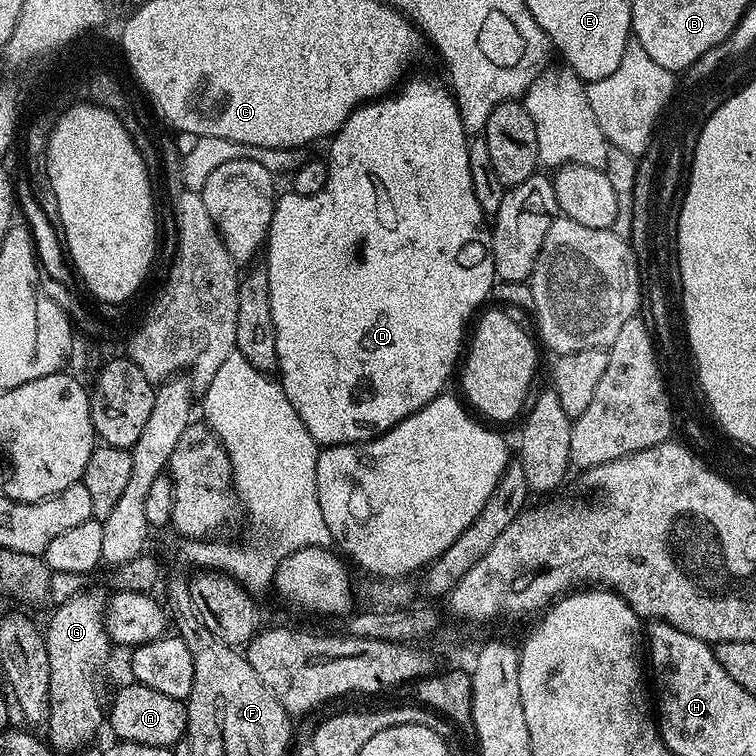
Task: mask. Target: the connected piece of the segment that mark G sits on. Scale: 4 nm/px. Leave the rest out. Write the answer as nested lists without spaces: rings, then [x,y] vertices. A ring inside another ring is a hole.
[[[89,587],[80,592],[70,602],[55,605],[52,617],[48,620],[48,628],[43,629],[46,654],[50,658],[50,692],[48,698],[48,723],[46,725],[47,743],[57,753],[79,753],[80,749],[87,748],[100,732],[100,724],[105,723],[106,712],[100,709],[100,692],[96,689],[96,672],[100,672],[108,664],[108,651],[114,648],[108,638],[108,631],[104,628],[104,610],[106,607],[105,593]]]

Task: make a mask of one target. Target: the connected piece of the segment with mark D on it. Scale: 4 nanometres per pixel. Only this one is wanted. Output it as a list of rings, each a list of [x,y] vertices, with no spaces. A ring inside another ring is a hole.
[[[416,76],[413,80],[408,78],[391,94],[355,108],[339,132],[331,137],[332,149],[326,155],[328,177],[324,189],[313,196],[281,195],[272,215],[266,241],[266,267],[270,286],[270,310],[274,314],[274,330],[278,342],[278,379],[286,398],[290,398],[290,406],[298,410],[298,418],[302,418],[306,430],[310,430],[317,445],[359,444],[375,440],[377,436],[398,426],[398,422],[402,422],[410,414],[422,410],[422,406],[429,404],[434,397],[441,395],[445,391],[444,383],[452,376],[452,367],[455,364],[457,367],[461,359],[466,329],[474,313],[481,307],[479,304],[484,299],[489,299],[496,280],[490,232],[485,227],[486,217],[471,188],[470,161],[467,158],[470,136],[462,126],[455,95],[441,84],[428,76]]]

